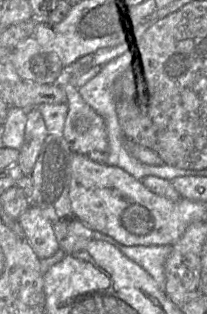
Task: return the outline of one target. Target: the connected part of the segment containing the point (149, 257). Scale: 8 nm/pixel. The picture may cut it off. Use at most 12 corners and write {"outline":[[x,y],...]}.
{"outline":[[93,231],[145,269],[164,290],[165,262],[173,245],[125,246]]}

